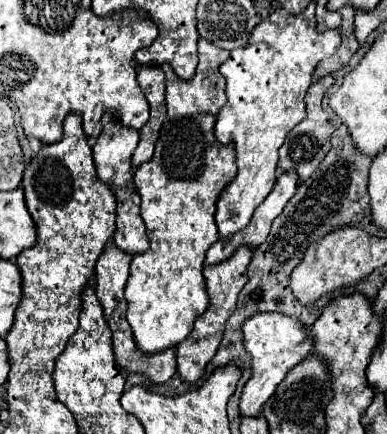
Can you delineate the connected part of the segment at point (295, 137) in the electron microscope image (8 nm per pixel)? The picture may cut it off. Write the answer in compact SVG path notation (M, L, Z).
M327 75L327 77L315 81L315 83L309 87L309 93L307 93L307 97L305 97L305 103L307 103L307 117L305 117L299 125L295 125L295 127L289 131L289 135L287 135L285 143L283 143L283 147L279 149L279 167L285 169L285 171L295 169L295 171L299 173L299 179L301 179L301 181L309 179L309 175L315 173L315 169L319 167L319 163L323 161L323 157L325 157L325 155L329 153L329 149L331 149L331 139L329 139L329 137L333 135L333 131L335 131L337 127L329 121L329 117L327 117L327 113L325 113L325 109L323 109L323 97L325 97L325 93L327 93L327 89L329 89L331 85L333 85L333 75Z

